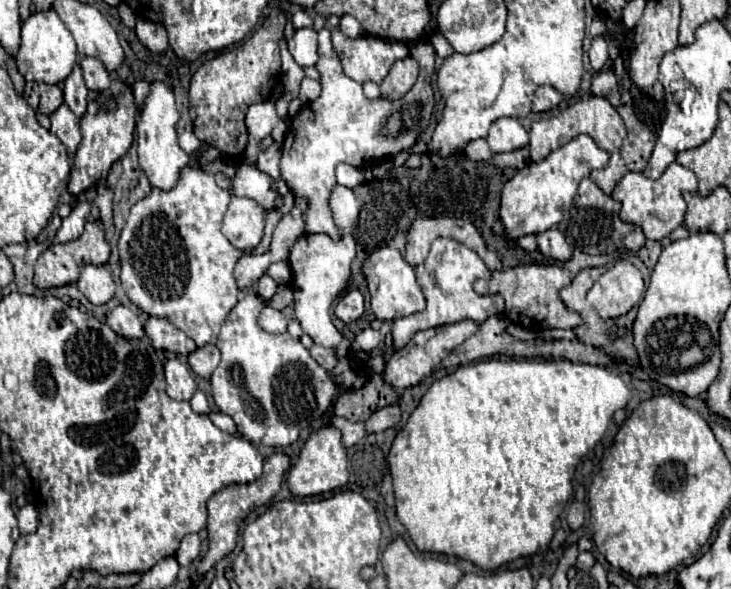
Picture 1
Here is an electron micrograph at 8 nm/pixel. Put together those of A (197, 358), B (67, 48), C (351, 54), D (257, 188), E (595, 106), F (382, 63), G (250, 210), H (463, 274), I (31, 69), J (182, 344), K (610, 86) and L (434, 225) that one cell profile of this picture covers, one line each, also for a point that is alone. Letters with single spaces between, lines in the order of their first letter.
A
B I
C F
D
E
G
H
J
K
L

